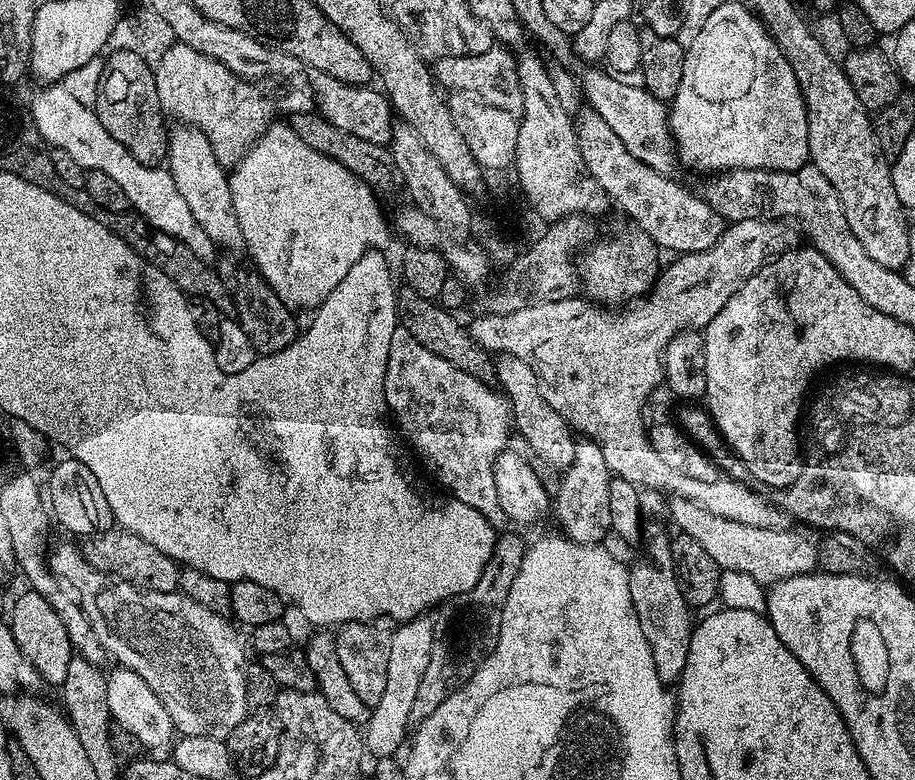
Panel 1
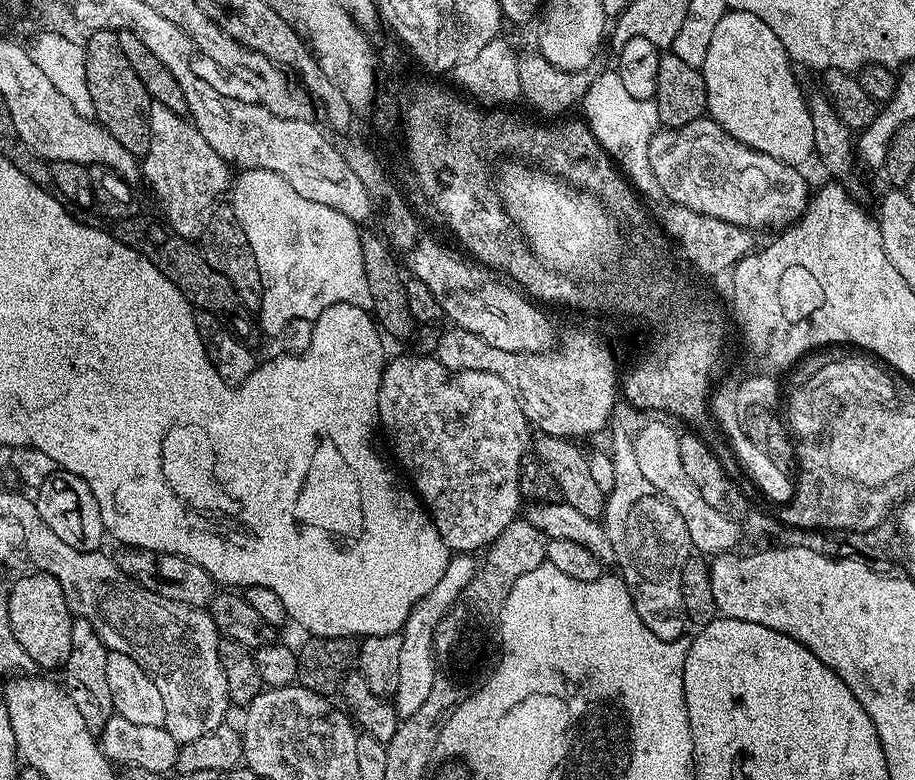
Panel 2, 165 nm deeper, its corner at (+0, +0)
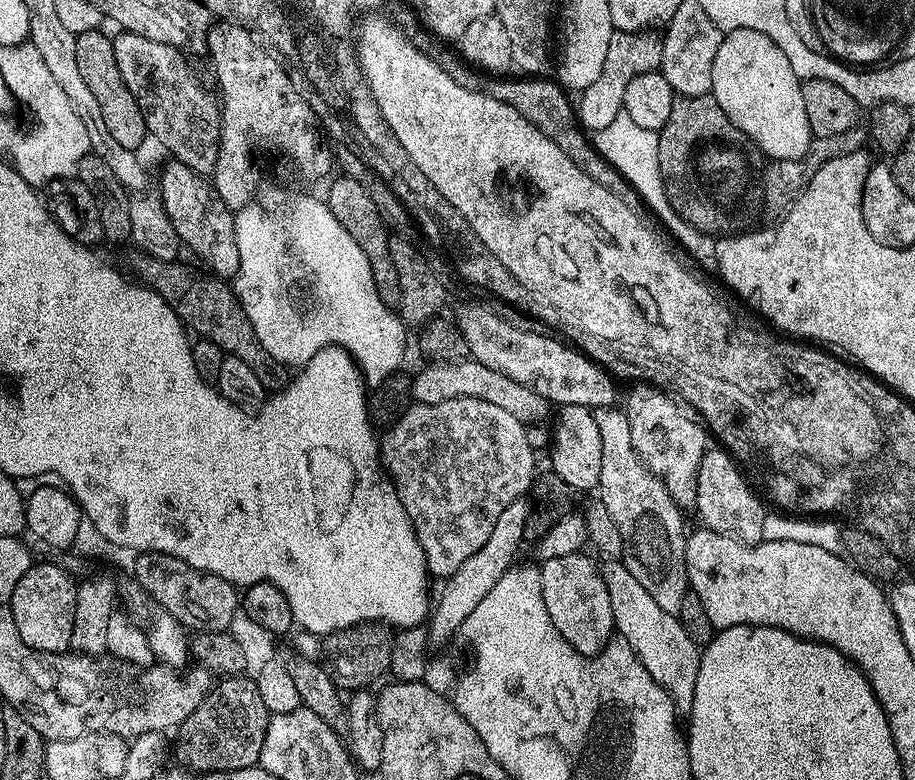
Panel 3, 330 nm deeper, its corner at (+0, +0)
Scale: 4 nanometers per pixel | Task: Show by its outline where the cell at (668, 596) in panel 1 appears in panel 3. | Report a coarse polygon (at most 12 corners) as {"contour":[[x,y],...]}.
{"contour":[[598,408],[598,498],[622,563],[662,610],[690,590],[685,513]]}

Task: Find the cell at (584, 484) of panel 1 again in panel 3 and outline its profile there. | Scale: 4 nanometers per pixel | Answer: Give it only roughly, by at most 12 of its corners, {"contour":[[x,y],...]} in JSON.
{"contour":[[575,552],[539,565],[546,614],[580,656],[614,636],[601,569]]}

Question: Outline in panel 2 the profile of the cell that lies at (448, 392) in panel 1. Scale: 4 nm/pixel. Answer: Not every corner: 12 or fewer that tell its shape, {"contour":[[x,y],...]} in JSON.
{"contour":[[385,363],[399,467],[453,553],[522,508],[530,425],[498,374]]}

